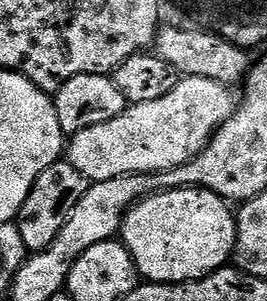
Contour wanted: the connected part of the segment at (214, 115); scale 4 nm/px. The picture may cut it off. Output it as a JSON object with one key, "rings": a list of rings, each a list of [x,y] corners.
{"rings":[[[182,76],[163,99],[129,105],[115,119],[72,134],[67,141],[67,160],[90,183],[132,173],[156,175],[178,169],[205,150],[217,128],[237,109],[239,101],[233,92],[215,79]]]}

